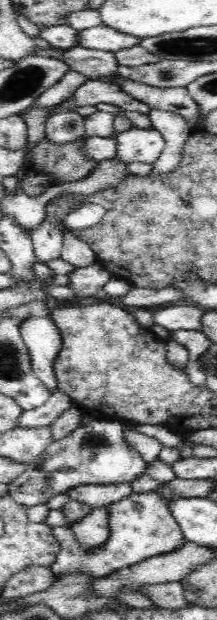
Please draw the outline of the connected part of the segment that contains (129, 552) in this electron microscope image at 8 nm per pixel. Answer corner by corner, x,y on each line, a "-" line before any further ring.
158,490
145,493
131,492
129,497
123,497
121,501
107,505
107,508
110,512
110,539
105,546
85,549
77,541
70,527
50,527
60,545
56,561
51,565
55,578
59,579
65,575
89,575
103,578
121,567
176,551
186,543
176,517
170,512
167,502
158,494

